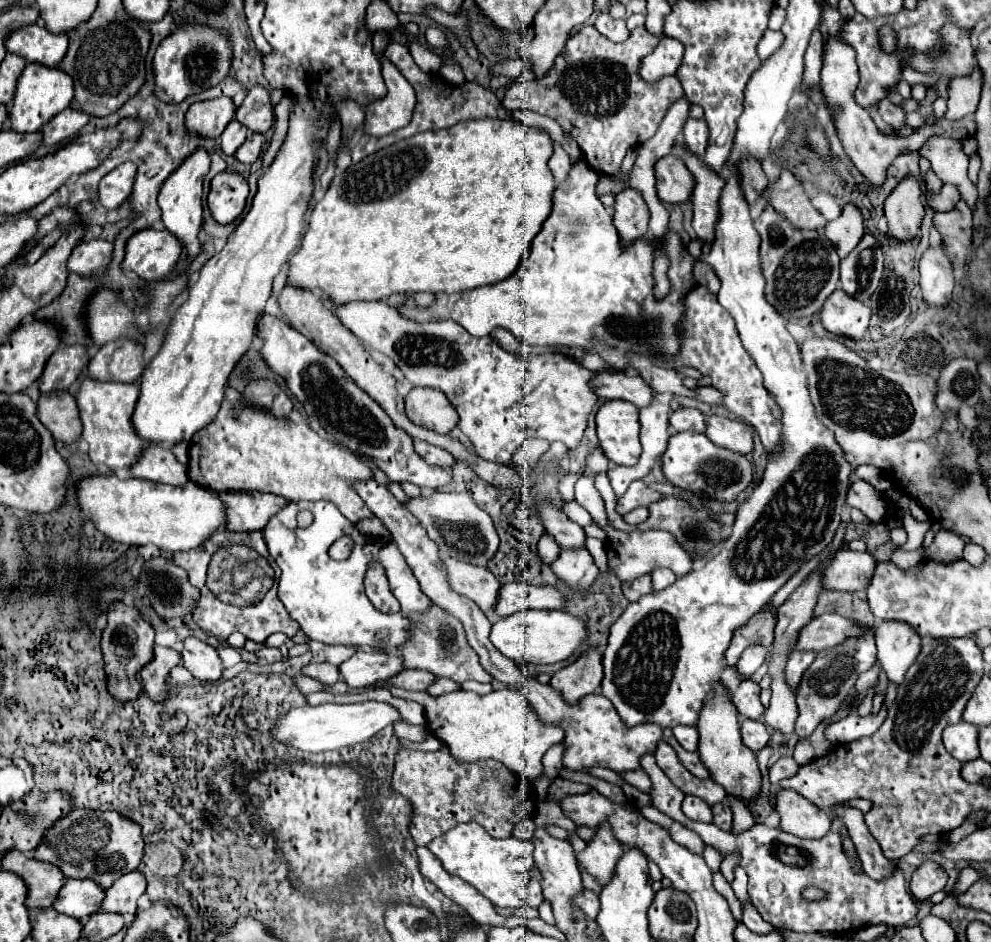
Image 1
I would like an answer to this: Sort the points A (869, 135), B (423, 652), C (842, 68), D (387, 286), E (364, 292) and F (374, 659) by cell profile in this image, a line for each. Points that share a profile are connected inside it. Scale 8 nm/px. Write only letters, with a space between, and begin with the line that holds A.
A C
B
D E
F

